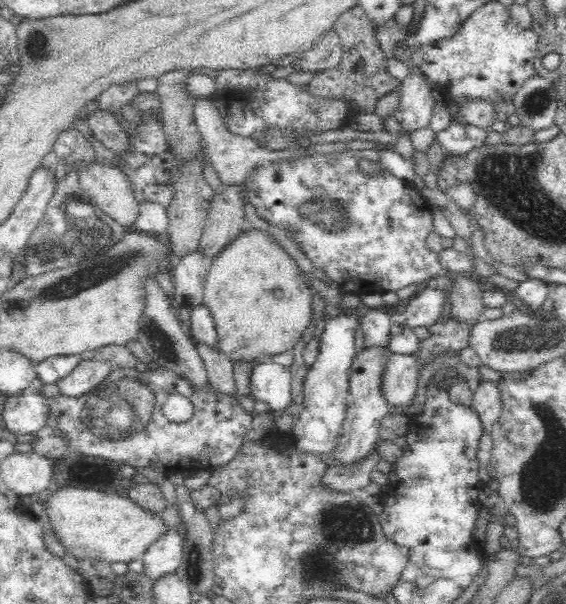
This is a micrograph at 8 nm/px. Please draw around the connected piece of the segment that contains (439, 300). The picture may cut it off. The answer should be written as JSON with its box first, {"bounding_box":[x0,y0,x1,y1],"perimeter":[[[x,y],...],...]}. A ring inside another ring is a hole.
{"bounding_box":[403,287,449,329],"perimeter":[[[427,287],[416,297],[409,299],[409,304],[403,314],[406,316],[406,326],[409,329],[417,326],[429,326],[441,321],[440,314],[442,306],[449,297],[449,287],[431,288]]]}

